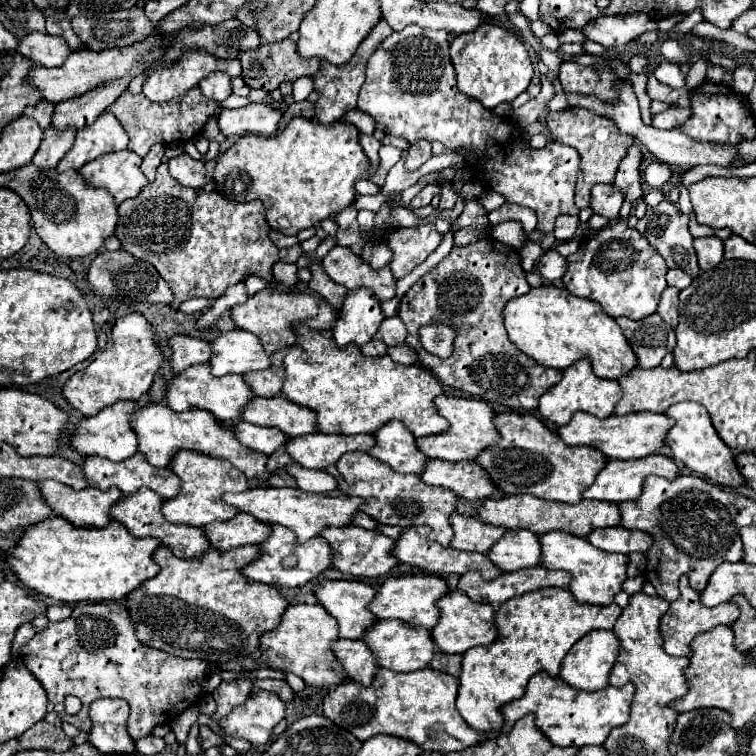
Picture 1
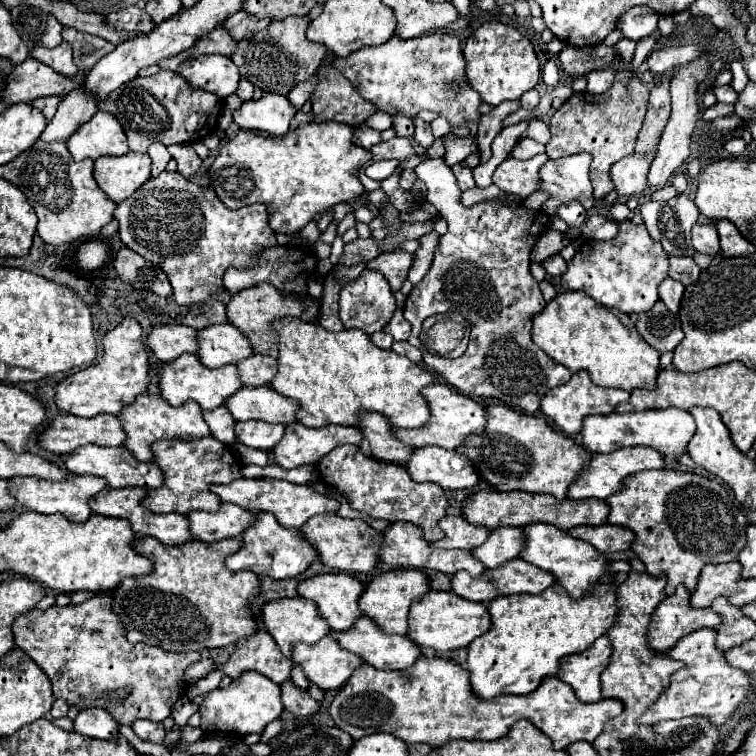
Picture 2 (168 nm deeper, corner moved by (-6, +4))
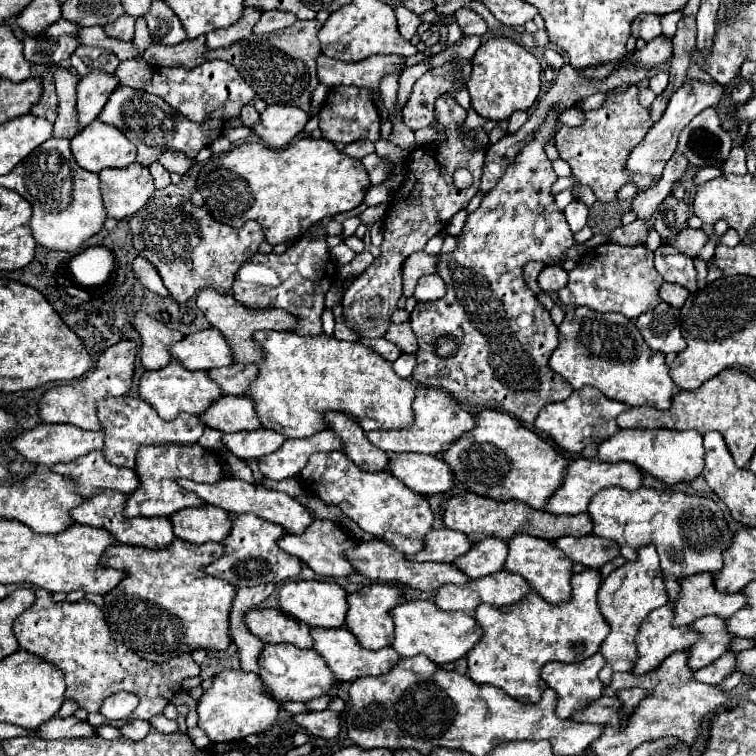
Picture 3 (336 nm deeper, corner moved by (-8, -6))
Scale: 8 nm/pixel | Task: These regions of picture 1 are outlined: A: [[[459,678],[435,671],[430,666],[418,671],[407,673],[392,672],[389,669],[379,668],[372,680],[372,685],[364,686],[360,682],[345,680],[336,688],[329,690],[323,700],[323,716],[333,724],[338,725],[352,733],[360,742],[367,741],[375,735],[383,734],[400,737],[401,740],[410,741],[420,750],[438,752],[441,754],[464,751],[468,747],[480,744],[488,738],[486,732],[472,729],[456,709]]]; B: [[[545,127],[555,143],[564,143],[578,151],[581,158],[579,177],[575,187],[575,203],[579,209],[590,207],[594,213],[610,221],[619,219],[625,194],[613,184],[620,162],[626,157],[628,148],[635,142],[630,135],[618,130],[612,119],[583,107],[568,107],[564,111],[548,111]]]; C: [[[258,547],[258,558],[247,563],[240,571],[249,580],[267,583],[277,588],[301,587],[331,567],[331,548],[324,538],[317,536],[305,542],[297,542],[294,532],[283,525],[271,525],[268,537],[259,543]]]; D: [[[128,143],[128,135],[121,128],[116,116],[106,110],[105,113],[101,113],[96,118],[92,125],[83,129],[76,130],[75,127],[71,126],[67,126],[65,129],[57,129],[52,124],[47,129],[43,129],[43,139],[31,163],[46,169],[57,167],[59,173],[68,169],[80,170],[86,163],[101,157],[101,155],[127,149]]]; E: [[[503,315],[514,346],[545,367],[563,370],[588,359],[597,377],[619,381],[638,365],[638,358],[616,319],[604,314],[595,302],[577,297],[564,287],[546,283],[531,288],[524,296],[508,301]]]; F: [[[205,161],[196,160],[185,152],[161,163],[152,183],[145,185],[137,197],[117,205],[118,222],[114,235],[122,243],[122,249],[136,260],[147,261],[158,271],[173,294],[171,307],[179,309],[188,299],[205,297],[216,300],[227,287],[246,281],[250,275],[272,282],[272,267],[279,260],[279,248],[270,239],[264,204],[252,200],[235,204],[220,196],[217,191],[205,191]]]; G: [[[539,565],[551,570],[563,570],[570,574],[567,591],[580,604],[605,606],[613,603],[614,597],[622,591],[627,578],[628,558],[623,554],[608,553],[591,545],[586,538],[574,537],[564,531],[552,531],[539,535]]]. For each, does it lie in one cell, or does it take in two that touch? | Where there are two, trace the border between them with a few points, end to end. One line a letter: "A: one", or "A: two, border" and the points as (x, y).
A: one
B: two, border (612, 183), (598, 182), (590, 190), (589, 206)
C: one
D: two, border (77, 130), (71, 146), (57, 162), (57, 166)
E: one
F: two, border (167, 163), (168, 172), (181, 184), (202, 188)
G: one

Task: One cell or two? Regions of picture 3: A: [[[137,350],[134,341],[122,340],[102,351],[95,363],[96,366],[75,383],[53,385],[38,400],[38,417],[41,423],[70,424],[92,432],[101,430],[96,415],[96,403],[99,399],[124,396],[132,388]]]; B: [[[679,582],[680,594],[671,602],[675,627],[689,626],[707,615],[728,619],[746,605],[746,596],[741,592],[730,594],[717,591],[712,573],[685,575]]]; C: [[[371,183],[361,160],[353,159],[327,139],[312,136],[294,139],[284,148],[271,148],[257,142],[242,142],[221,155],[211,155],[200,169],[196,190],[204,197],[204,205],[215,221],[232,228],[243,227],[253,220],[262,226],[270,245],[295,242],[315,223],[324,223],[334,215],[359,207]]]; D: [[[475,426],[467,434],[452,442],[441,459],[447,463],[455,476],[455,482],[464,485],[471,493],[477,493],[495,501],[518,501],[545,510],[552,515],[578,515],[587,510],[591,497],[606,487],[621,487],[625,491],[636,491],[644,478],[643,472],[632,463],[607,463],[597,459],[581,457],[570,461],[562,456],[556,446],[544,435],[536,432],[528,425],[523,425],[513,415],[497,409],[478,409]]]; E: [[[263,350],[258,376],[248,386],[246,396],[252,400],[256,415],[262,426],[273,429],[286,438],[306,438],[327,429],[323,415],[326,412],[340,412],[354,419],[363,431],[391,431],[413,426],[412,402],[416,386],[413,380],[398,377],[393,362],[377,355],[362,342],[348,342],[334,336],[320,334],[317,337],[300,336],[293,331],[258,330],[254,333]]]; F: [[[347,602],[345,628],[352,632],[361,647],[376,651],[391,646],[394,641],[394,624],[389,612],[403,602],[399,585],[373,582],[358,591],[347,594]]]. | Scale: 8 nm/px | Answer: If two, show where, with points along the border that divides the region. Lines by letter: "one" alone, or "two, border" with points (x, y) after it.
A: one
B: one
C: one
D: two, border (569, 462), (565, 468), (562, 481), (548, 497), (543, 506), (544, 509)
E: one
F: one

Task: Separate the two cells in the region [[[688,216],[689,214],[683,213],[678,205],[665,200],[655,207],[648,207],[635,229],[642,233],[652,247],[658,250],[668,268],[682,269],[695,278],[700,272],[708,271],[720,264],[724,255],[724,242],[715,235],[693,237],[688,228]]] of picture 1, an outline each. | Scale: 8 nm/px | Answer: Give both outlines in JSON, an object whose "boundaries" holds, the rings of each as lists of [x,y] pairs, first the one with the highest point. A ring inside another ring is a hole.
{"boundaries":[[[[669,200],[660,202],[655,207],[648,207],[644,217],[639,219],[635,229],[649,241],[652,247],[658,250],[660,256],[664,258],[665,265],[671,269],[682,269],[693,278],[698,277],[701,270],[698,265],[696,250],[693,246],[693,237],[689,231],[689,214],[683,213],[678,205],[674,205]]],[[[715,235],[695,237],[693,246],[696,250],[701,272],[708,271],[720,264],[724,255],[724,242]]]]}

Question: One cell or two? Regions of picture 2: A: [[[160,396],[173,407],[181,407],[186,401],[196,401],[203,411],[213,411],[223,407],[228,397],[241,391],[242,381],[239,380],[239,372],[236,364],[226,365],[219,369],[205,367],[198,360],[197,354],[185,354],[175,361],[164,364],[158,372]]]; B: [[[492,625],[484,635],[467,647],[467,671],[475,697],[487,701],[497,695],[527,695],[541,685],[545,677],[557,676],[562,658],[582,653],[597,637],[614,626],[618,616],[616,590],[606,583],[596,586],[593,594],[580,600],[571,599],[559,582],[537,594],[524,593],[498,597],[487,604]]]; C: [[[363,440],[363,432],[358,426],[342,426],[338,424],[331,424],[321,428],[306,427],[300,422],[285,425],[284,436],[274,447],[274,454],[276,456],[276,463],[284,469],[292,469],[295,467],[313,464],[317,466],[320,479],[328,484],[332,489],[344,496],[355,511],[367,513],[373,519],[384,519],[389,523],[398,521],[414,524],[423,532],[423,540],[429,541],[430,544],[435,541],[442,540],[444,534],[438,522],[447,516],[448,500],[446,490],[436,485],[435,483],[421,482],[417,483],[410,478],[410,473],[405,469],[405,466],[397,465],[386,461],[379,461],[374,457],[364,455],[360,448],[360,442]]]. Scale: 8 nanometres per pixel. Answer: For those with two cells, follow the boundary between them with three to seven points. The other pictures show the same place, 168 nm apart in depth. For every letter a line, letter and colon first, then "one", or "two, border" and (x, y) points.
A: one
B: one
C: two, border (356, 446), (346, 443), (338, 445), (332, 448), (316, 464)

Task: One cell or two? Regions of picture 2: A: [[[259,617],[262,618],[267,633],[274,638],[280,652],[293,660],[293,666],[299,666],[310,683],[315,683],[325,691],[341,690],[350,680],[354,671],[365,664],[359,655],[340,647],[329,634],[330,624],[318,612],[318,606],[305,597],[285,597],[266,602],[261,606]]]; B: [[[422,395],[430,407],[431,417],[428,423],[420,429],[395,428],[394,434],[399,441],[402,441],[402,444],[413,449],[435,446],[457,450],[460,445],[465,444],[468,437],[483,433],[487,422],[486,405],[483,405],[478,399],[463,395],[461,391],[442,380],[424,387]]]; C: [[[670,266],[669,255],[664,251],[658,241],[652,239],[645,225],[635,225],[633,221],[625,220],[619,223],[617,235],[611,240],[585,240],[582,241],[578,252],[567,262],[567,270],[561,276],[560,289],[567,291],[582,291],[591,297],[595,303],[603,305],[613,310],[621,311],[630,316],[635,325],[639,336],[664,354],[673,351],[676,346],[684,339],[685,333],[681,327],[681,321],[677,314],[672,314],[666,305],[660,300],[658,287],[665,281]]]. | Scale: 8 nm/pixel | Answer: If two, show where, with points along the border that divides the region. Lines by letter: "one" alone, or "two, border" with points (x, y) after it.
A: two, border (329, 634), (326, 634), (313, 644), (297, 641), (293, 645), (292, 659)
B: one
C: two, border (658, 299), (648, 310), (639, 313), (632, 312), (630, 315)

